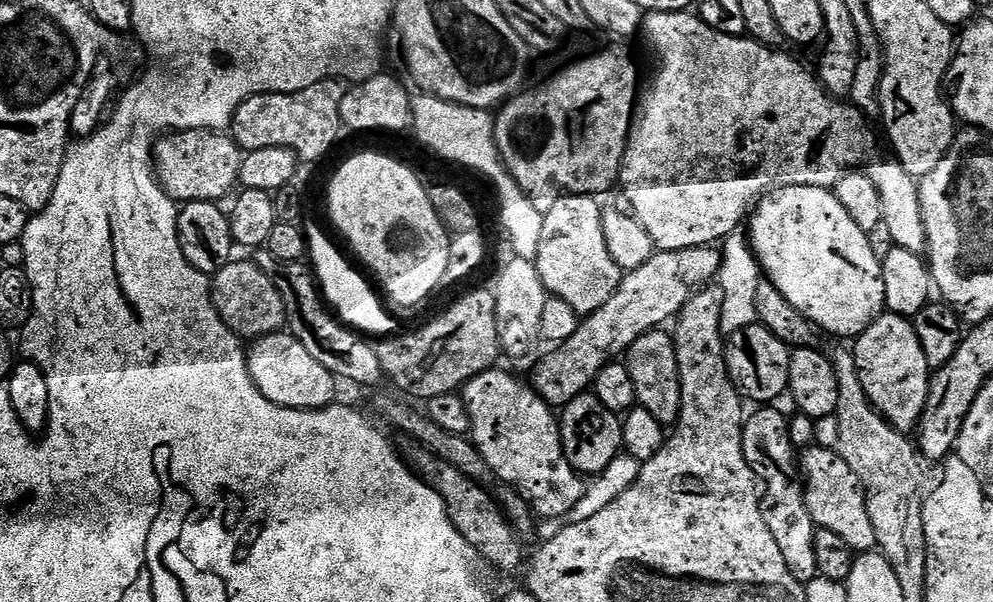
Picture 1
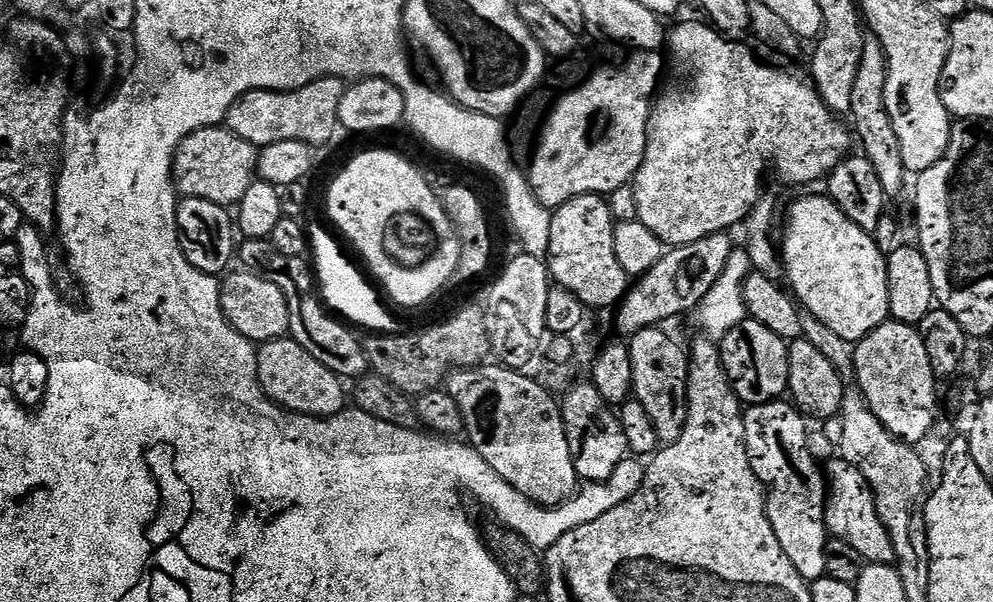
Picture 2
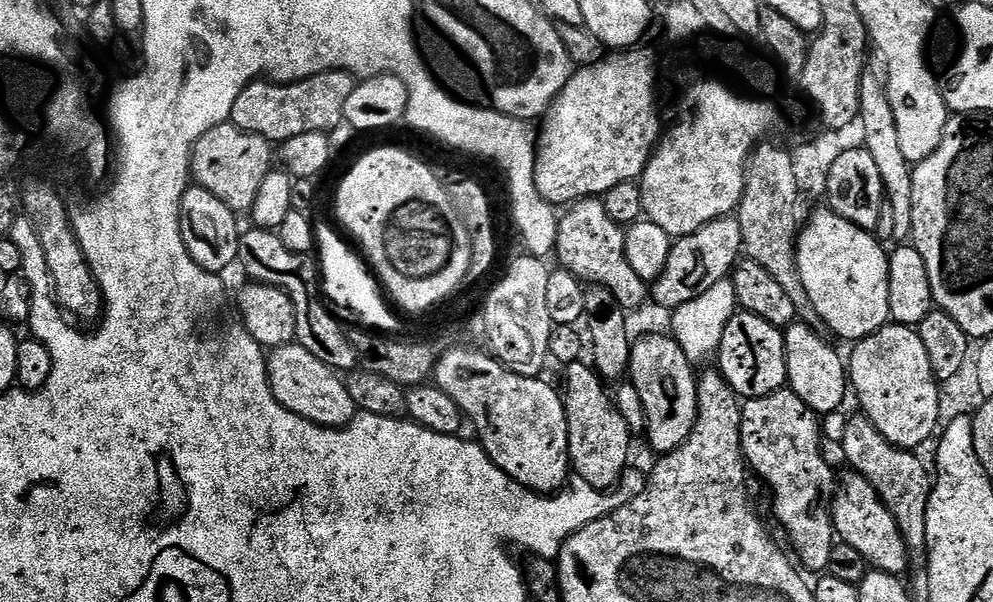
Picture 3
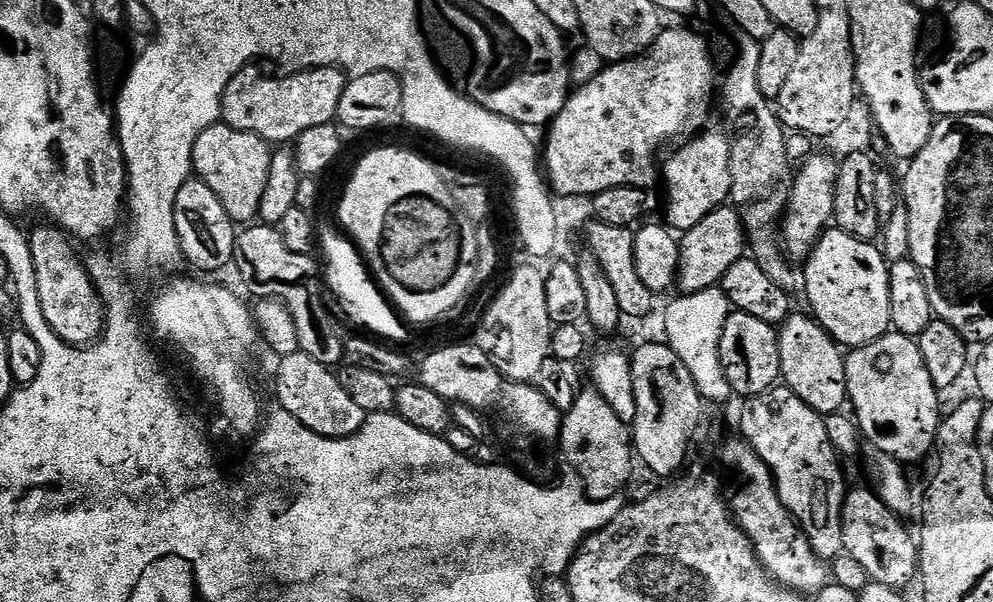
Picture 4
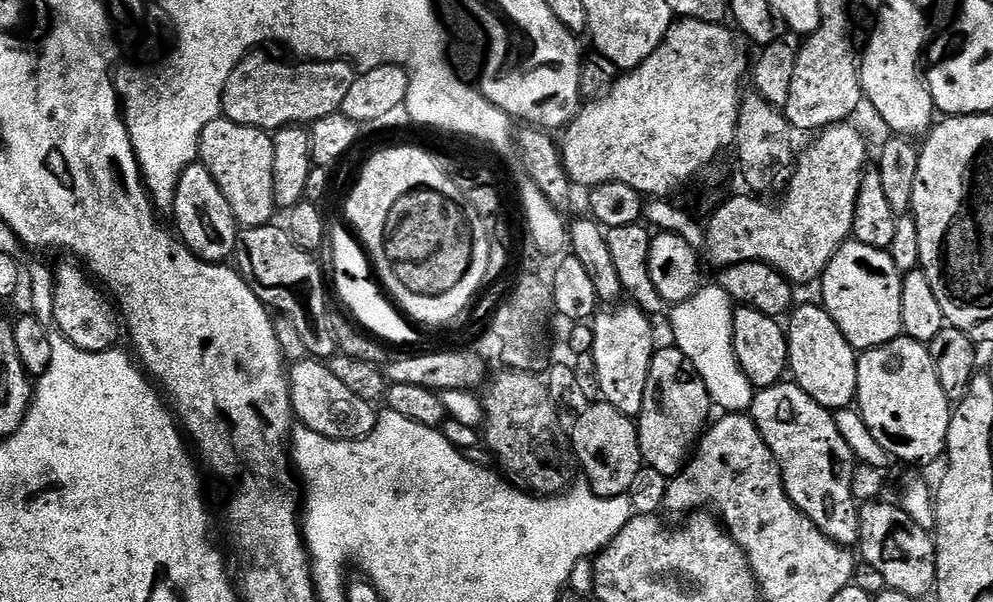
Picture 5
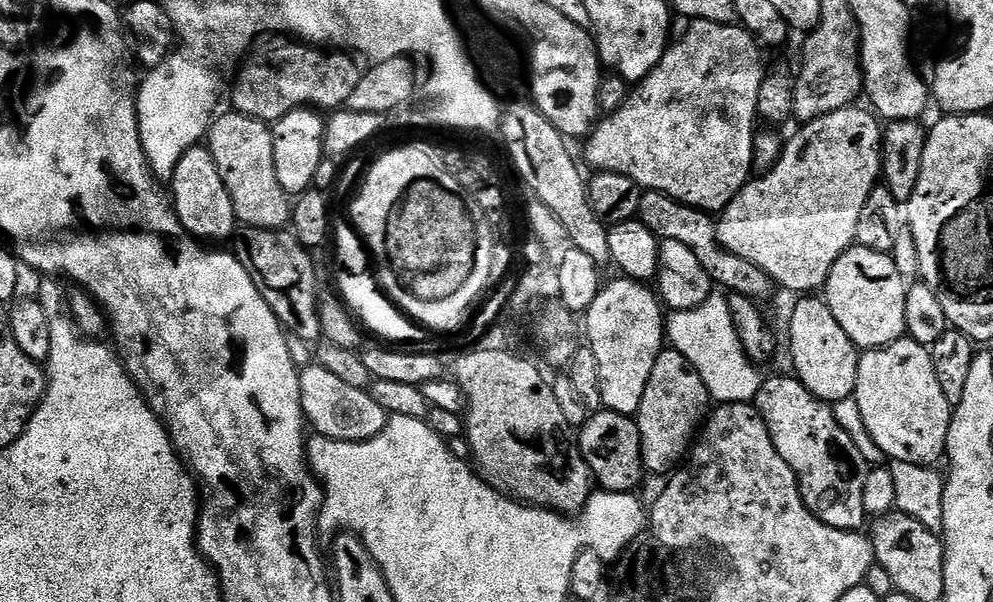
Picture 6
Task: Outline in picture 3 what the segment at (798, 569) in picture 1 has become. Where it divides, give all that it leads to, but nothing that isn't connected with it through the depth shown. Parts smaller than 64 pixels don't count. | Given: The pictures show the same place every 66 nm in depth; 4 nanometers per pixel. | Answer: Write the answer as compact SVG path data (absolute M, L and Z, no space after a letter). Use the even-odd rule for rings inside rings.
M781 390L743 401L740 444L744 447L747 467L753 473L756 471L772 487L776 516L800 555L799 563L815 574L823 573L831 565L832 549L838 540L828 492L824 489L824 484L835 485L837 480L820 449L820 442L821 421L817 413L806 407L802 398L798 398L798 394Z

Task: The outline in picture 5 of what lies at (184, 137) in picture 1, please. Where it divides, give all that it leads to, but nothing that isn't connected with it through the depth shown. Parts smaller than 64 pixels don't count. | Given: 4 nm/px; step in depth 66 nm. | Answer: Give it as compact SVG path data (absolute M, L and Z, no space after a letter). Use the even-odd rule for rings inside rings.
M217 118L210 122L210 126L206 126L204 133L200 135L198 160L206 166L206 170L210 170L210 174L214 174L214 182L218 182L222 194L226 194L226 202L230 202L230 210L234 210L237 225L257 228L273 223L272 215L278 212L278 205L274 190L274 146L269 133L254 126L244 126L233 120Z

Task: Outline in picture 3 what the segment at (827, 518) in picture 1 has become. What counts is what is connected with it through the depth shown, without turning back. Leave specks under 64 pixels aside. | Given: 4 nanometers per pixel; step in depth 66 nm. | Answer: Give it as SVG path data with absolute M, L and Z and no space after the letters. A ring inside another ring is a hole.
M851 474L839 485L840 493L831 505L832 522L836 535L845 544L849 544L858 554L862 554L865 565L878 572L889 572L892 576L903 577L908 568L910 553L902 530L890 510L880 501L880 495L872 483L859 474Z

